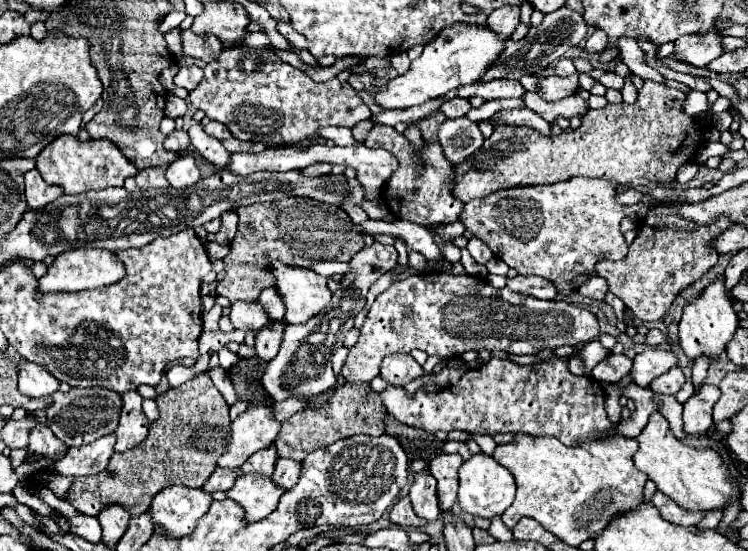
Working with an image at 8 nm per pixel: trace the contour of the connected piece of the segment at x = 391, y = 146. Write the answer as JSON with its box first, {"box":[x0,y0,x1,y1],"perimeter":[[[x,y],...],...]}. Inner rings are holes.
{"box":[364,125,464,227],"perimeter":[[[374,125],[364,141],[366,147],[380,147],[390,151],[396,159],[398,159],[398,169],[396,173],[392,173],[392,177],[384,183],[380,197],[386,201],[388,209],[398,217],[398,219],[406,219],[412,223],[418,223],[422,227],[436,227],[436,225],[444,225],[444,223],[454,223],[458,221],[464,203],[458,201],[452,193],[452,163],[446,161],[438,141],[428,141],[424,143],[424,147],[420,149],[420,153],[416,153],[414,145],[400,133],[396,133],[394,127],[388,125]],[[416,159],[424,163],[424,169],[418,171],[416,169]]]}

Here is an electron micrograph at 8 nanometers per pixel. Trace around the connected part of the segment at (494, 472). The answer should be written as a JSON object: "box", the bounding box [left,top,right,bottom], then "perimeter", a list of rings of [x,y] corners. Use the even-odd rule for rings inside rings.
{"box":[458,455,516,519],"perimeter":[[[472,455],[468,461],[460,467],[460,489],[458,489],[458,503],[464,513],[470,513],[474,517],[492,519],[496,515],[502,515],[514,501],[516,483],[508,469],[498,465],[490,455]]]}

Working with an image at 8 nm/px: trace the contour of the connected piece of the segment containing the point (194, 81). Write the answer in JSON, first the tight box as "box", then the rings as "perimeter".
{"box":[174,65,204,91],"perimeter":[[[192,65],[192,67],[180,67],[178,75],[174,77],[174,85],[192,91],[192,89],[202,81],[202,77],[204,77],[204,73],[202,73],[202,69],[196,67],[196,65]]]}

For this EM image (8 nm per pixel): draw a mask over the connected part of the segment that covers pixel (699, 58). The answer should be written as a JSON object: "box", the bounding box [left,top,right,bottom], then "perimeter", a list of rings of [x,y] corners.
{"box":[672,25,722,67],"perimeter":[[[716,25],[710,33],[706,35],[684,35],[676,39],[672,57],[676,61],[686,61],[694,67],[706,67],[712,59],[716,59],[722,51],[722,37],[716,35],[720,27]]]}

